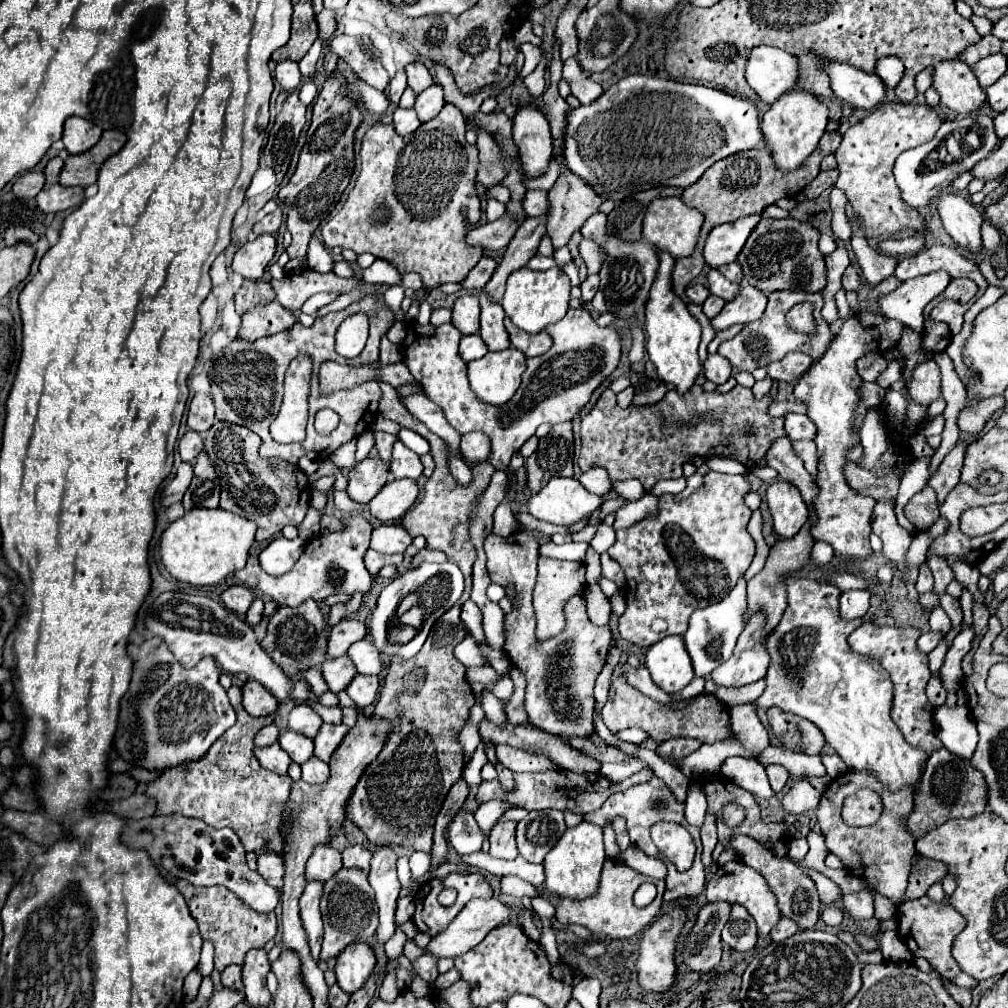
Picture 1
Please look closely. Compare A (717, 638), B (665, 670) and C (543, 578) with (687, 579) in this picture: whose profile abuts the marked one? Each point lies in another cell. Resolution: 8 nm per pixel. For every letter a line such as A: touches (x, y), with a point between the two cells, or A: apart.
A: touches (710, 604)
B: touches (663, 638)
C: apart

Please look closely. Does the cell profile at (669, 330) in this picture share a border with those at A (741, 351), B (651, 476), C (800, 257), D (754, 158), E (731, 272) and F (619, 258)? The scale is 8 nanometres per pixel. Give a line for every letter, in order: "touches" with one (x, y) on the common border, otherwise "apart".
A: apart
B: touches (682, 393)
C: apart
D: touches (689, 312)
E: apart
F: touches (652, 282)

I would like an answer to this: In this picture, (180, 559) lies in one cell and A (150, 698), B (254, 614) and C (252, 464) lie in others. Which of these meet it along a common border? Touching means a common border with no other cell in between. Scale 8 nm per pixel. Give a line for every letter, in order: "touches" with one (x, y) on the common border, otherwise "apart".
A: apart
B: apart
C: touches (243, 517)

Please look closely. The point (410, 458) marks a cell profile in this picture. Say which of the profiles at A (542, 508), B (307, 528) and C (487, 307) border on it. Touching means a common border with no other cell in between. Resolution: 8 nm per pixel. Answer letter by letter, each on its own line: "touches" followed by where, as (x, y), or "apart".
A: apart
B: apart
C: apart

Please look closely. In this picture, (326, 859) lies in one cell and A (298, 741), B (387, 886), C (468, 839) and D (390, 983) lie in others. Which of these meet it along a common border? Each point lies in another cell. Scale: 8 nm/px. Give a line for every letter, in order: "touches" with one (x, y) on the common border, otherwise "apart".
A: apart
B: apart
C: apart
D: apart

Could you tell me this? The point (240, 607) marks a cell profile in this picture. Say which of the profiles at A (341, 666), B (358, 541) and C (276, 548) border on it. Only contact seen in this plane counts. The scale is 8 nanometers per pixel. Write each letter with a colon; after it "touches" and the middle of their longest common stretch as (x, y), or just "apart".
A: apart
B: touches (247, 586)
C: apart

